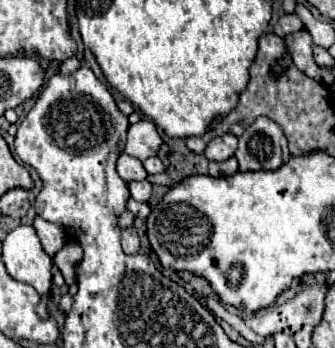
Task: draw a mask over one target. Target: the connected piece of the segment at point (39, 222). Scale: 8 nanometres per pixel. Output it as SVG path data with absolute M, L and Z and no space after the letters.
M38 215L34 217L34 227L36 227L38 237L40 241L42 241L44 251L46 251L50 257L54 257L56 251L60 251L60 249L64 247L67 233L64 233L64 229L60 229L58 225L44 221L44 219L38 217Z

